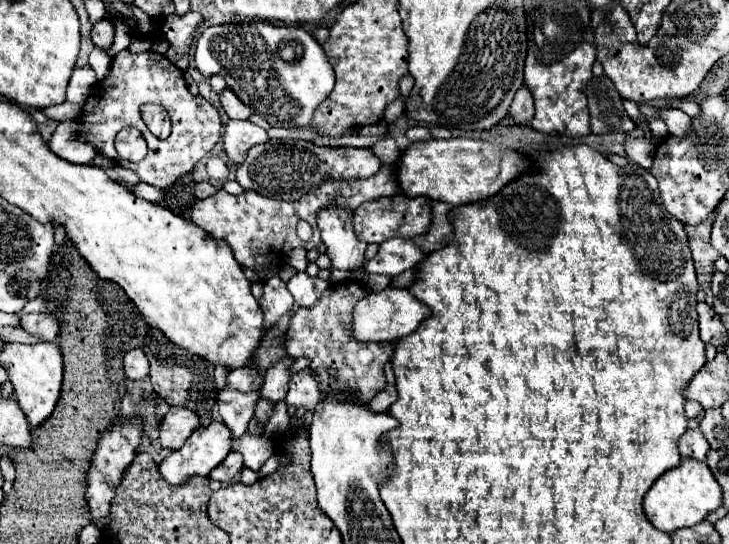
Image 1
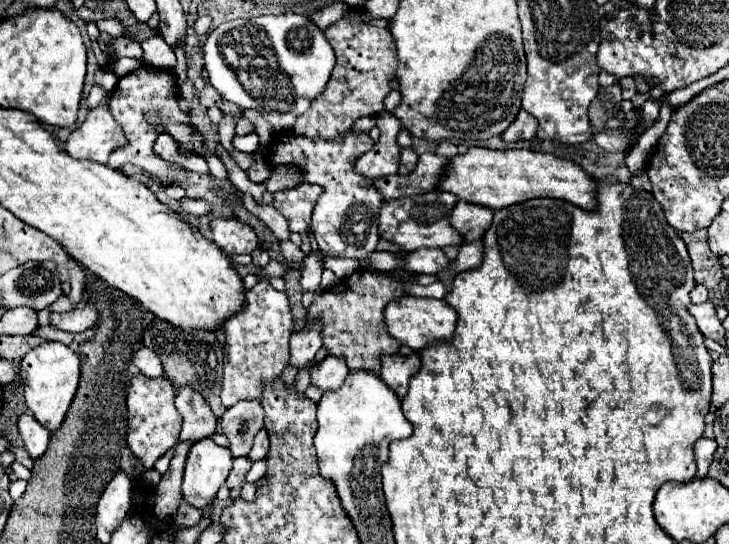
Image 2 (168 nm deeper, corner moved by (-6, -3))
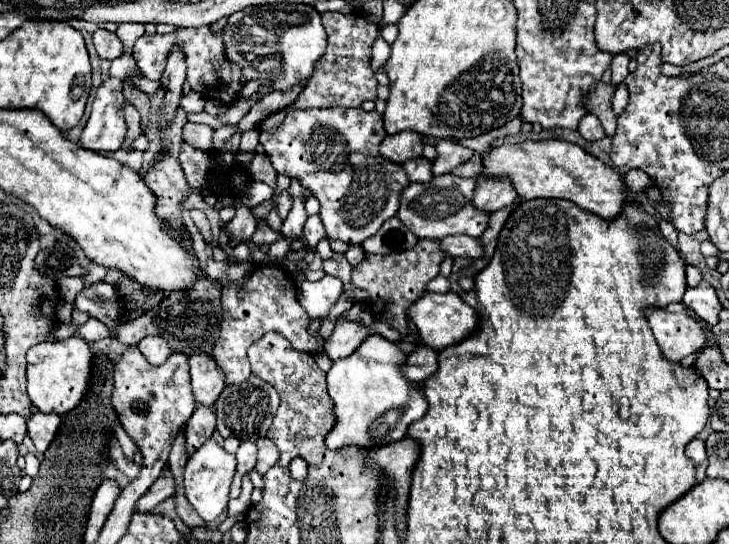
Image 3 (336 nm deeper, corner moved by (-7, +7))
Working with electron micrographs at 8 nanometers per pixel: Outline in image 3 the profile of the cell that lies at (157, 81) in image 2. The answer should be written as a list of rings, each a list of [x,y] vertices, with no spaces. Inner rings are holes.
[[[125,104],[125,122],[129,126],[129,132],[123,146],[133,146],[133,140],[141,134],[141,128],[139,128],[139,112],[131,104]]]

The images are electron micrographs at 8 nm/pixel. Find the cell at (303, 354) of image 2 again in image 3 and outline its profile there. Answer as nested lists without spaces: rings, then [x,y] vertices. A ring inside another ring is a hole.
[[[325,274],[319,282],[309,282],[309,280],[301,282],[299,302],[307,310],[311,320],[315,320],[315,318],[323,320],[327,316],[329,308],[337,302],[341,292],[343,292],[343,282],[337,276]]]

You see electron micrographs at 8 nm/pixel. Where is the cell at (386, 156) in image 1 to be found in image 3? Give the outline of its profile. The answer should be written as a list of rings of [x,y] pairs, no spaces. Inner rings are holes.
[[[415,158],[415,160],[407,160],[403,164],[407,176],[411,182],[429,182],[433,178],[431,172],[431,162],[427,158]]]

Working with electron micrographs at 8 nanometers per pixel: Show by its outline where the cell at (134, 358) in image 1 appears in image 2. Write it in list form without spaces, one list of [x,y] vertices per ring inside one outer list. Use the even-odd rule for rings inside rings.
[[[140,348],[140,350],[134,354],[132,362],[134,362],[136,368],[138,368],[144,376],[148,376],[148,378],[158,378],[158,376],[162,376],[160,358],[158,358],[152,350],[148,350],[148,348]]]

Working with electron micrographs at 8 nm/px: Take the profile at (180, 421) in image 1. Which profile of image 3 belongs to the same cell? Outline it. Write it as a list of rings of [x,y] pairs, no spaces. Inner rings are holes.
[[[203,352],[191,356],[189,366],[191,366],[193,396],[195,396],[197,404],[213,406],[215,400],[219,398],[221,390],[225,388],[223,372],[219,372],[219,366],[213,360],[213,356],[203,356]]]

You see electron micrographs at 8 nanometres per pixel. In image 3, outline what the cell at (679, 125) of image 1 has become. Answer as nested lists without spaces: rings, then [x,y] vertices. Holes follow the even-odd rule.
[[[587,112],[587,116],[583,116],[577,130],[585,140],[591,140],[591,142],[605,138],[605,132],[603,132],[603,128],[599,124],[599,118],[595,114],[591,114],[591,112]]]

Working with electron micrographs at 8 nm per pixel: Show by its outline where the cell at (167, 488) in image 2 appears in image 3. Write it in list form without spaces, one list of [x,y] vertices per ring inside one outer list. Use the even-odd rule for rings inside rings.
[[[199,404],[187,424],[187,434],[185,434],[187,456],[191,456],[199,446],[203,446],[205,440],[213,436],[213,432],[215,432],[215,408],[203,408]]]

